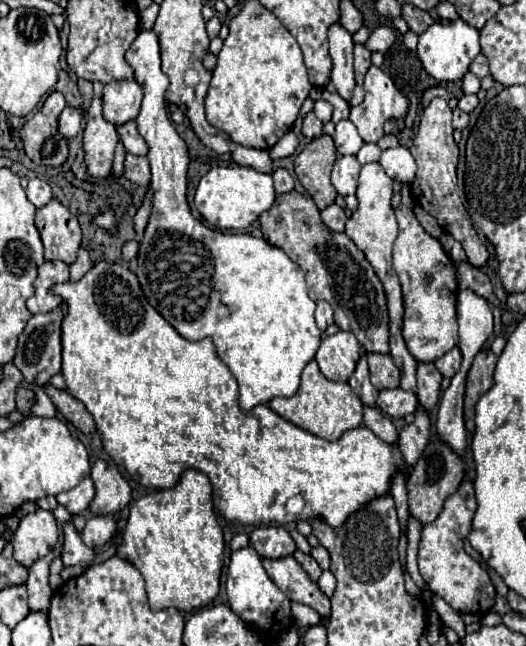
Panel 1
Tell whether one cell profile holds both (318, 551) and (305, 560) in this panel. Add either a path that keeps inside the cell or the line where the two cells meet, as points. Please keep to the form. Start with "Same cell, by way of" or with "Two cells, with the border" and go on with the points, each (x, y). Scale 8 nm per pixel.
Two cells, with the border (310, 553), (310, 555), (317, 561), (317, 564), (319, 564), (319, 566), (322, 568), (322, 571)

